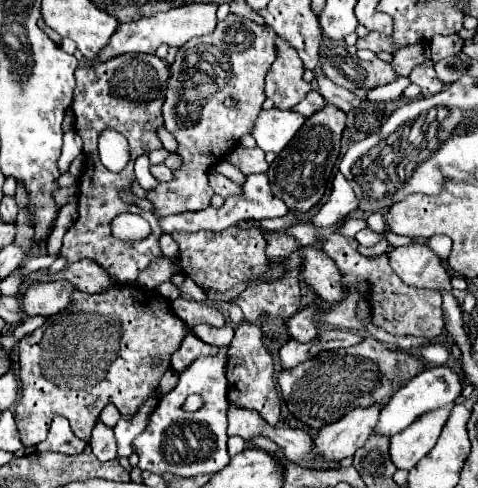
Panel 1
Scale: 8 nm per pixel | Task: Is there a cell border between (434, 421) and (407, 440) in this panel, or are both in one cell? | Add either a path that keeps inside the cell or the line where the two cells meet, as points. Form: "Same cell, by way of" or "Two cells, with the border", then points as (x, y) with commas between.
Same cell, by way of (420, 428)

